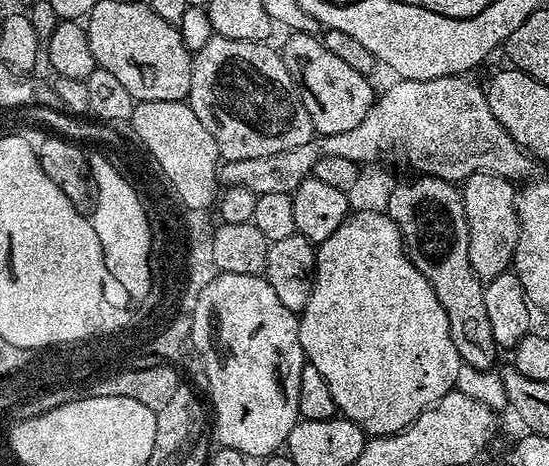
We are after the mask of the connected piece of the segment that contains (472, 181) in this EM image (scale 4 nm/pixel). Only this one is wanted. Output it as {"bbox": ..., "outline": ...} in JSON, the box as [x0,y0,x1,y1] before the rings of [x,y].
{"bbox":[461,173,519,283],"outline":[[[475,173],[462,182],[461,192],[465,207],[465,219],[469,227],[469,263],[476,275],[479,276],[479,280],[486,283],[495,276],[508,272],[515,255],[517,235],[519,234],[517,189],[504,177],[488,173]]]}

